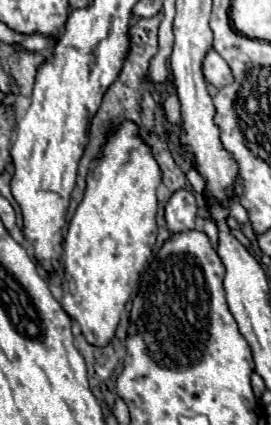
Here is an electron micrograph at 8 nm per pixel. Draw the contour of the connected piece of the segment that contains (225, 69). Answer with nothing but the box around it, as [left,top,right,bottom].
[204,51,234,89]

